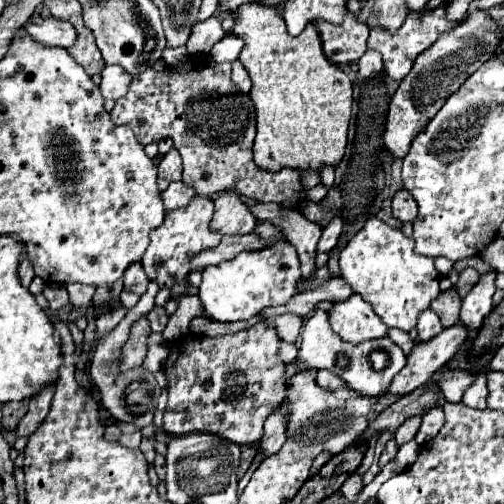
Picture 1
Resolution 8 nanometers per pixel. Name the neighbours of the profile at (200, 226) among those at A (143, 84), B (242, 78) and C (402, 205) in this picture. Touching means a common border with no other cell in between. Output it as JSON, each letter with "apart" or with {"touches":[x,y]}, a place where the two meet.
{"A":{"touches":[204,196]},"B":"apart","C":"apart"}

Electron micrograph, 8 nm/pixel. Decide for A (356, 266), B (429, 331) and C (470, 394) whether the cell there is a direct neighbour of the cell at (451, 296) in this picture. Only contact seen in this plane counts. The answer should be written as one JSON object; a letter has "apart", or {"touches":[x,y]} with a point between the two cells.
{"A":{"touches":[433,299]},"B":{"touches":[437,316]},"C":"apart"}

